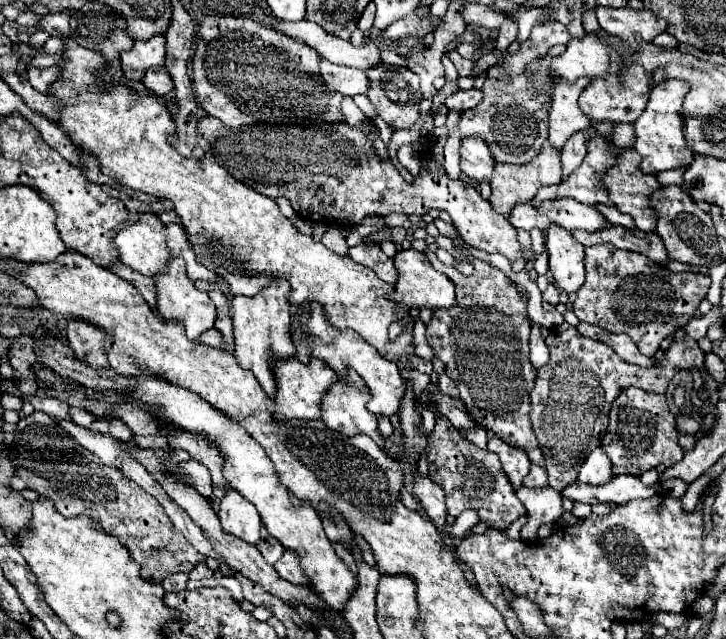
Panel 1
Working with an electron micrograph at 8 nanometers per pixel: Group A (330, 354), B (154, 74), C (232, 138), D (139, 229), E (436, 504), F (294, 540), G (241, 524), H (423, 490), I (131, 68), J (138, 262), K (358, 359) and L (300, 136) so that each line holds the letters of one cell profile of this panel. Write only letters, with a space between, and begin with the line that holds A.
A K
B
C L
D J
E H
F
G
I

